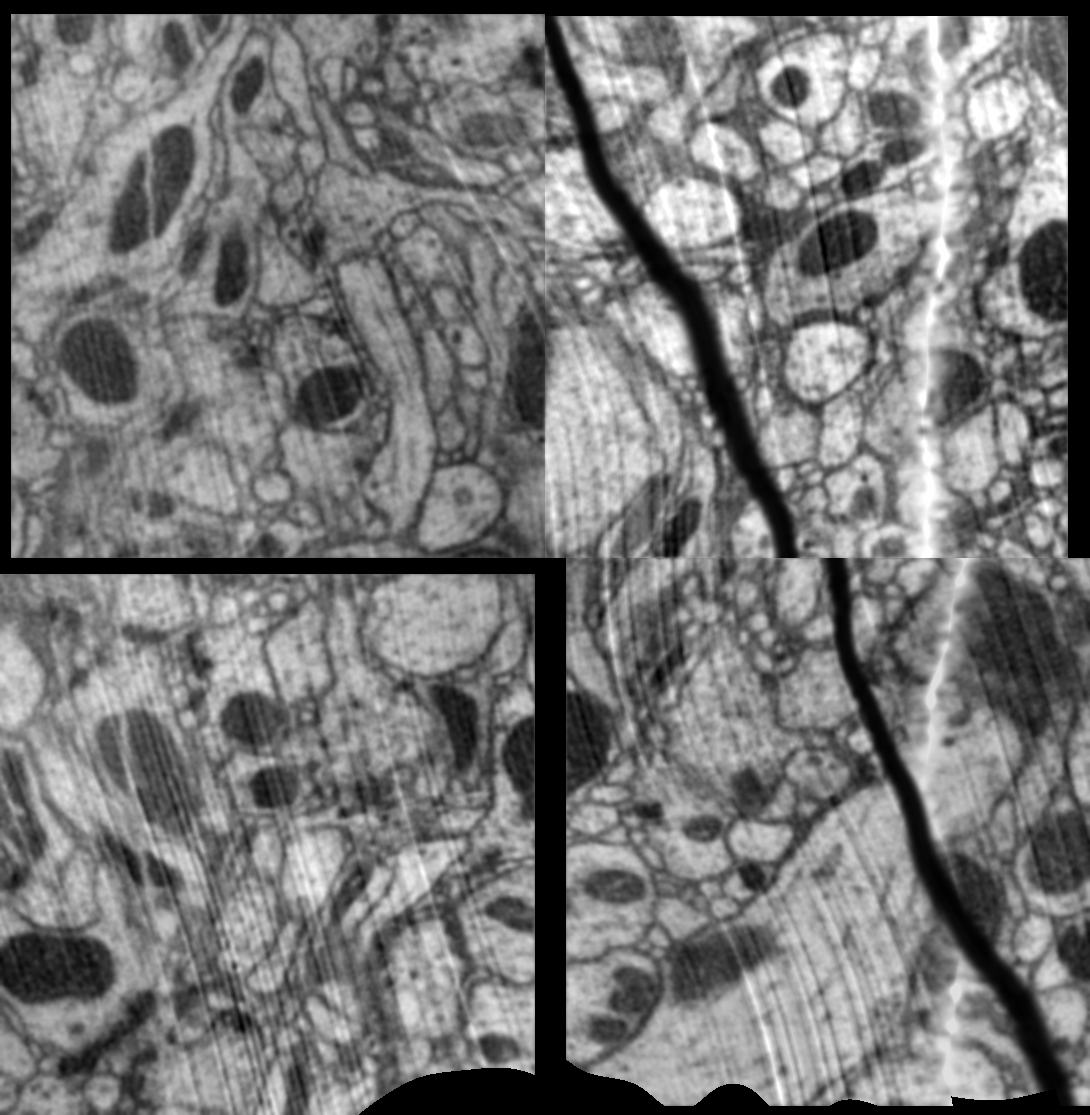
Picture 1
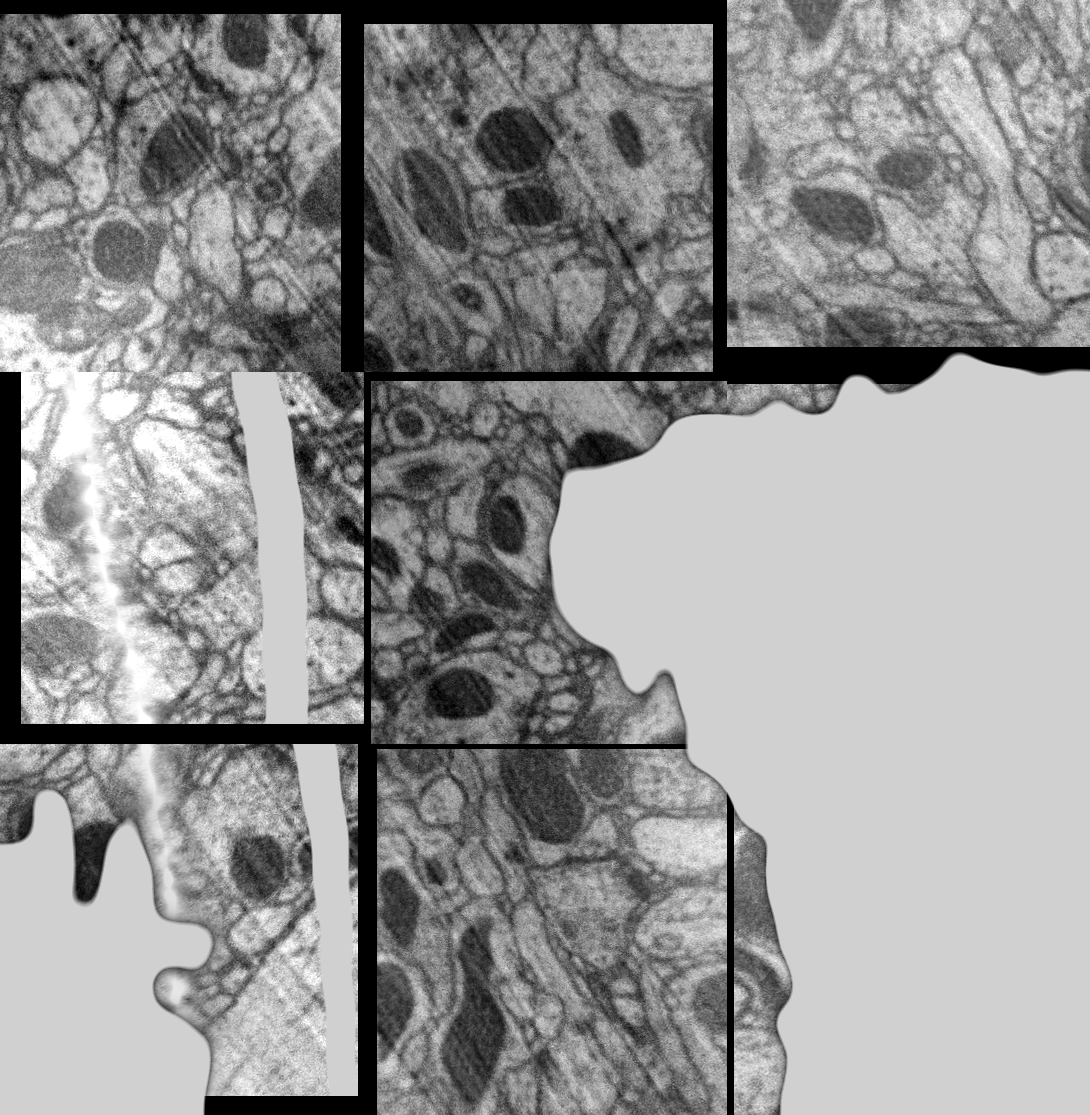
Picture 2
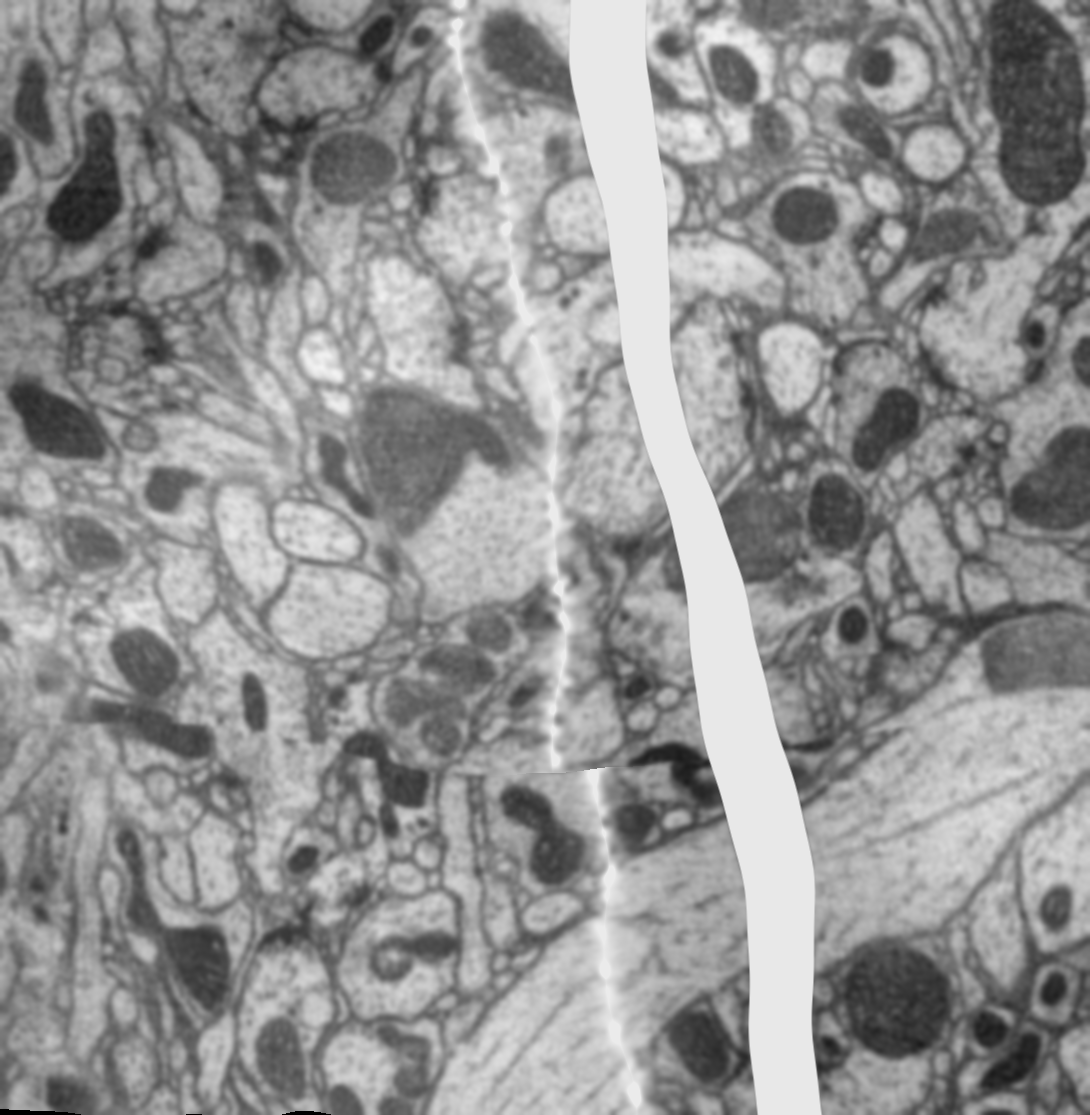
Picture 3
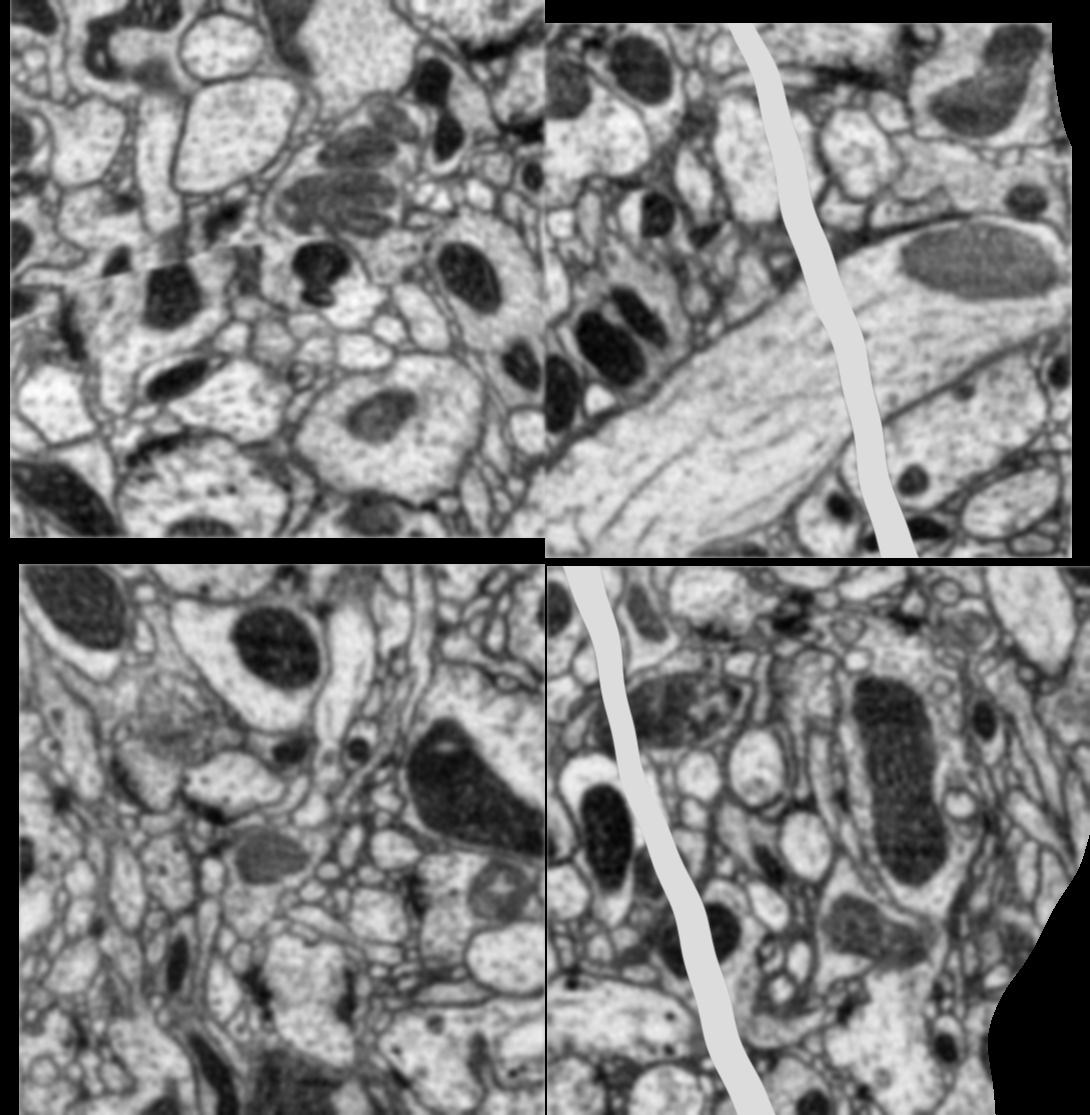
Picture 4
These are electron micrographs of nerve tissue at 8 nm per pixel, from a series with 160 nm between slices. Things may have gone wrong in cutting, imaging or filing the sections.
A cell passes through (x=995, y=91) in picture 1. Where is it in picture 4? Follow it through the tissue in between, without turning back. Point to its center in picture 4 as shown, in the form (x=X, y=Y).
(x=804, y=842)

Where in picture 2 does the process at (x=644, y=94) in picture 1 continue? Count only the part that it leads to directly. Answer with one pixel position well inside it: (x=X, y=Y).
(x=165, y=546)

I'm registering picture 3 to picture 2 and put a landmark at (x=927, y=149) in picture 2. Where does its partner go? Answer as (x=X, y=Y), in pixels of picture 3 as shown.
(x=162, y=380)

